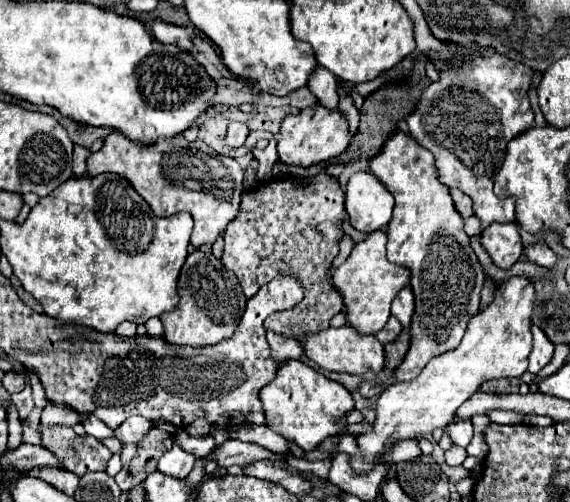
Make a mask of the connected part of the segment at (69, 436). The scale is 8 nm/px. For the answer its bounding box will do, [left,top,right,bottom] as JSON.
[40,426,112,476]

